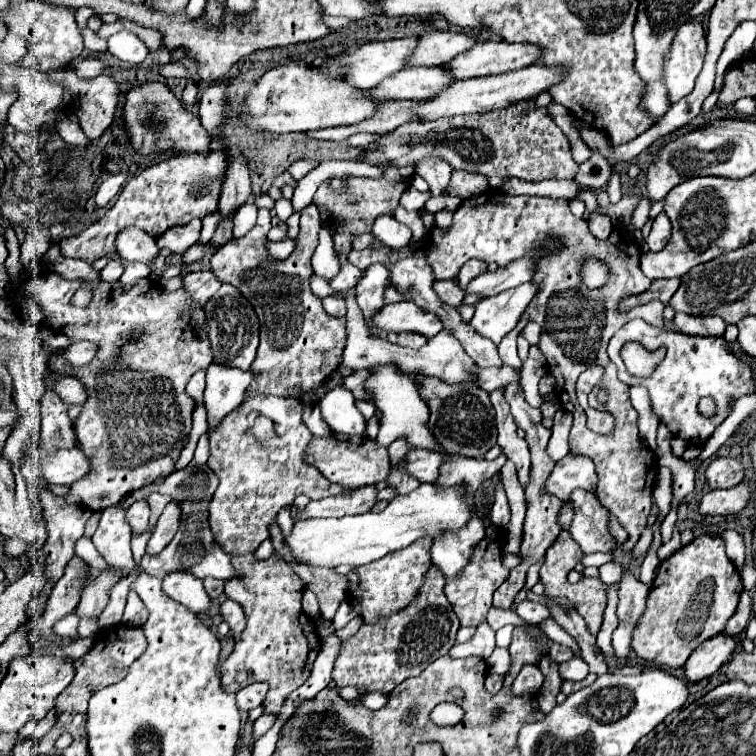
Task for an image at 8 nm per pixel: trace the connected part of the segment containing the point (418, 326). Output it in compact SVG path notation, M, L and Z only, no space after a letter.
M389 303L383 305L371 319L371 325L377 333L389 331L413 331L427 337L437 335L443 325L441 321L427 311L421 311L415 303Z

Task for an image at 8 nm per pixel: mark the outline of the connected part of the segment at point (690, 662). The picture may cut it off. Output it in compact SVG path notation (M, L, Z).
M715 635L713 639L701 643L693 655L685 663L685 679L687 681L701 681L713 675L725 661L733 657L737 651L737 637L735 635Z

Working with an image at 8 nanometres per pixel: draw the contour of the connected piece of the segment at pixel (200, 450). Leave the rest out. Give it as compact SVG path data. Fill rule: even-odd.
M203 433L199 437L199 443L197 443L197 449L195 449L195 455L193 455L191 463L195 463L195 465L201 463L203 465L207 461L207 457L209 457L209 441L207 441L207 433Z

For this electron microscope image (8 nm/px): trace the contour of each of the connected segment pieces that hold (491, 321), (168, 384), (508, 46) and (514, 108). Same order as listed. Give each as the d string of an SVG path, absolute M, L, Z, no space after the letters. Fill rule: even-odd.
M523 283L521 287L503 291L501 295L477 301L475 315L471 319L473 329L493 343L499 343L517 325L523 309L529 305L535 293L537 287L533 283Z
M47 269L43 271L43 275L35 273L29 283L21 283L21 303L35 303L31 319L39 325L49 323L71 341L87 339L99 343L99 353L87 367L71 369L59 355L51 361L51 367L55 371L61 371L63 375L77 377L81 383L85 383L89 393L75 429L79 443L83 445L83 453L91 459L91 471L69 487L65 499L93 511L101 511L109 505L117 505L125 493L151 483L161 483L169 473L175 471L179 453L189 439L191 411L195 407L193 399L185 393L185 385L195 371L207 369L211 365L213 353L207 335L197 329L197 325L205 321L205 313L201 307L191 309L189 295L185 291L179 289L169 293L159 283L149 279L139 279L129 291L123 291L119 283L101 281L93 291L91 305L87 309L79 309L71 303L71 297L79 289L79 285L81 283L67 281L59 273Z
M487 41L479 43L473 49L461 53L451 63L443 65L447 67L455 79L471 79L471 77L483 77L483 75L495 75L505 71L515 71L521 67L529 67L541 59L541 47L533 47L533 43L501 43L501 41Z
M519 101L517 105L511 105L503 111L489 111L483 115L459 115L449 119L437 119L433 123L425 121L413 121L397 127L391 133L381 135L375 141L375 147L369 147L357 155L357 161L365 161L371 165L395 165L395 167L407 167L417 165L419 159L425 157L439 157L445 159L453 169L463 169L469 173L481 173L489 177L491 187L499 187L507 177L519 177L525 181L543 181L543 179L575 179L579 165L573 161L569 153L569 141L563 135L563 131L555 125L551 119L547 107L537 107L535 101Z

